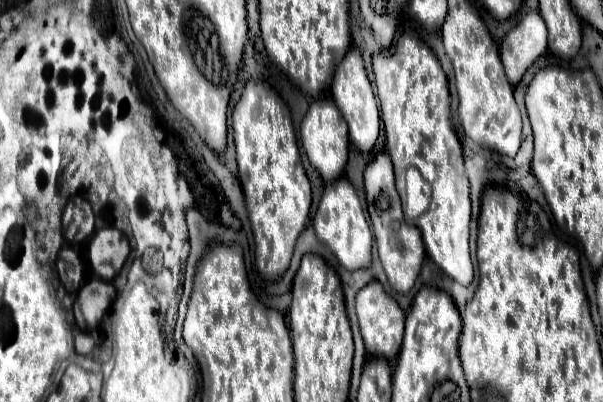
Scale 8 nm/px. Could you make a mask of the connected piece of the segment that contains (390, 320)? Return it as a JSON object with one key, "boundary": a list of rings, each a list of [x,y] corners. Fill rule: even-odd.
{"boundary":[[[371,281],[357,293],[355,311],[369,355],[383,355],[385,359],[395,359],[403,343],[403,331],[405,331],[405,313],[399,307],[399,303],[385,293],[379,281]]]}

